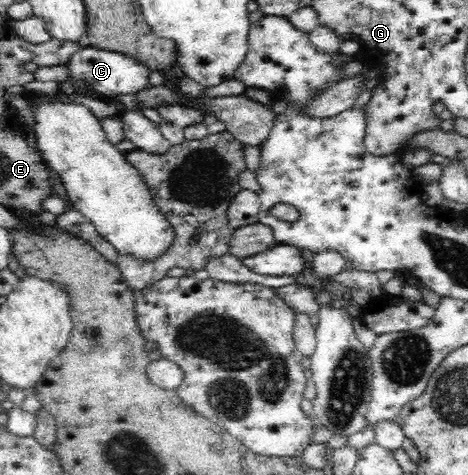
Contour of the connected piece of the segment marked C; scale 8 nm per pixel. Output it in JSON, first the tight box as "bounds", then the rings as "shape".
{"bounds":[66,45,150,98],"shape":[[[84,45],[71,56],[66,65],[72,80],[88,88],[90,93],[100,97],[114,98],[120,94],[136,95],[140,90],[150,86],[148,83],[150,67],[146,67],[135,58],[122,53]]]}

